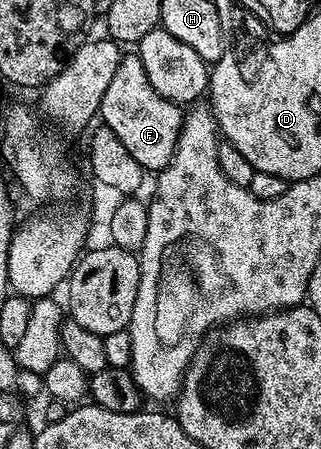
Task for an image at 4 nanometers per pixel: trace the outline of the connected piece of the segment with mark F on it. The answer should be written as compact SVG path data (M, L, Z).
M137 54L124 55L99 107L99 116L105 127L113 130L113 134L121 138L125 150L129 150L129 154L141 162L143 169L152 174L158 174L165 166L169 166L177 150L177 138L181 134L184 115L180 105L169 102L169 98L161 98L161 94L153 90L145 74L145 66L141 66L141 58Z

